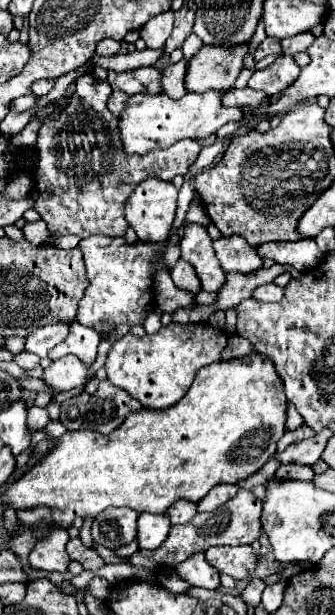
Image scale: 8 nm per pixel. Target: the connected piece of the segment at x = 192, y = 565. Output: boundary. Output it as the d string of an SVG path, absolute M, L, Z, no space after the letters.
M204 553L192 555L188 561L180 563L176 567L176 573L188 581L192 587L204 587L204 589L216 589L220 585L218 571L204 559Z

